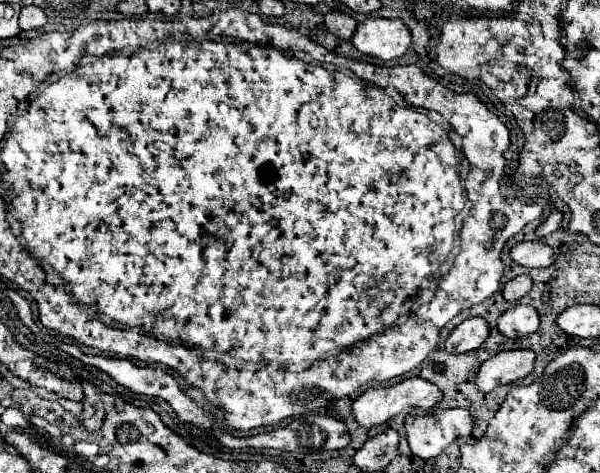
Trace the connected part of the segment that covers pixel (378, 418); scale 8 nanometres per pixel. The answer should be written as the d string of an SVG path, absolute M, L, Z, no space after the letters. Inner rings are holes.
M409 377L409 379L403 379L401 383L395 383L391 387L377 387L377 389L367 389L355 403L353 403L353 415L355 415L355 421L361 425L361 427L375 427L375 425L381 425L385 421L389 421L391 417L403 413L403 411L409 411L409 409L423 409L423 411L431 411L441 399L441 391L421 379L421 377Z

